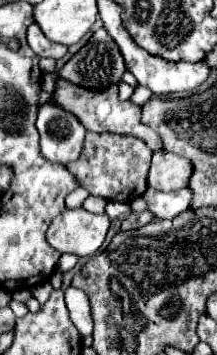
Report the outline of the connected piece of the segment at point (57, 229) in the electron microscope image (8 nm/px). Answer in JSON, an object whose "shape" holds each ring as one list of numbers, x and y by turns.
{"shape":[[66,209,52,219,46,239,60,253,92,257,106,239,108,215,94,215,86,209]]}

